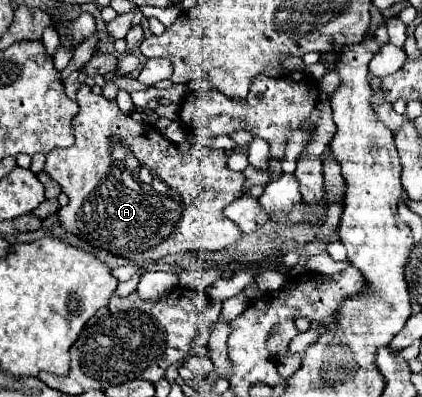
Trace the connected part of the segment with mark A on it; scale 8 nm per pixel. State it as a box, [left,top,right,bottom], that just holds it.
[46,83,246,263]

